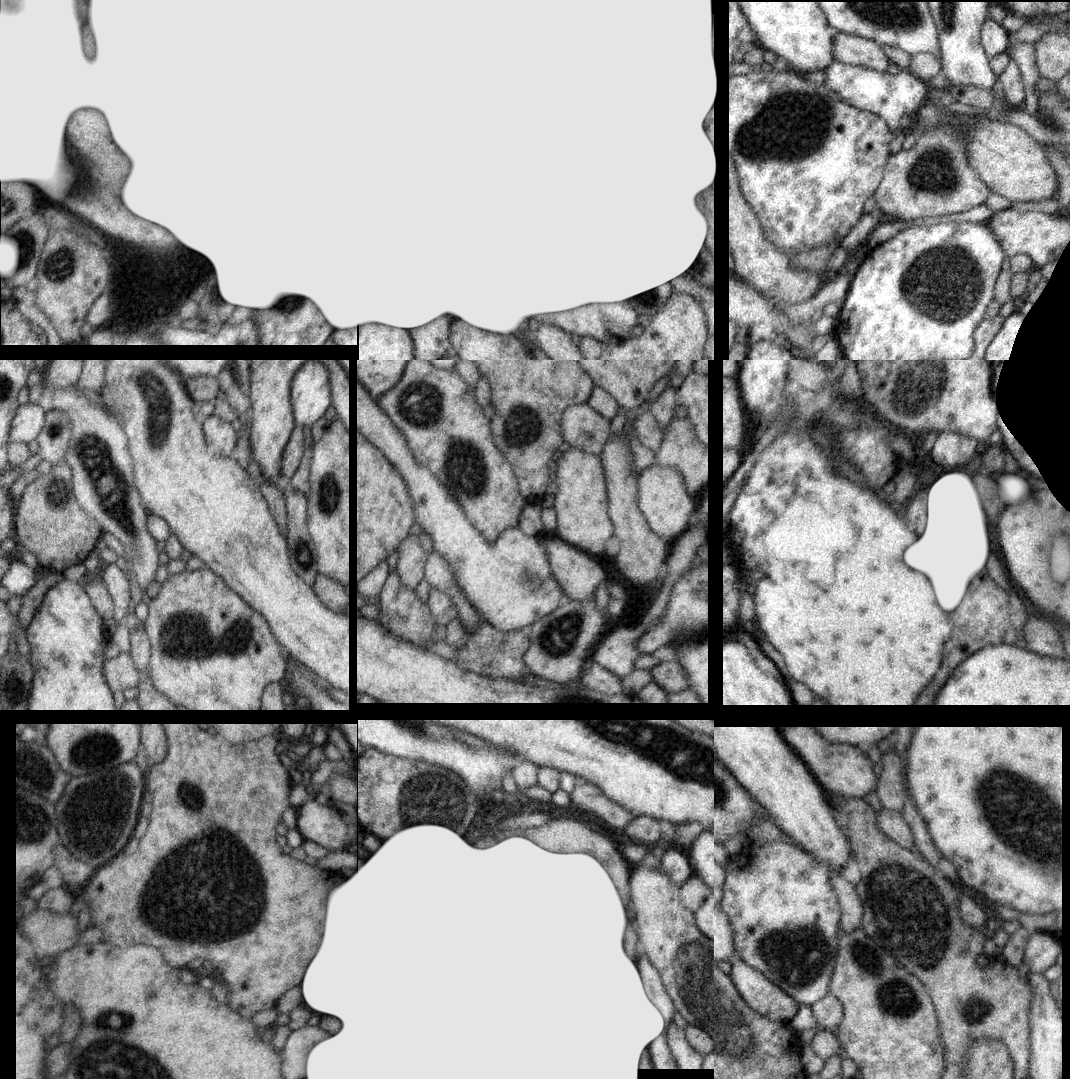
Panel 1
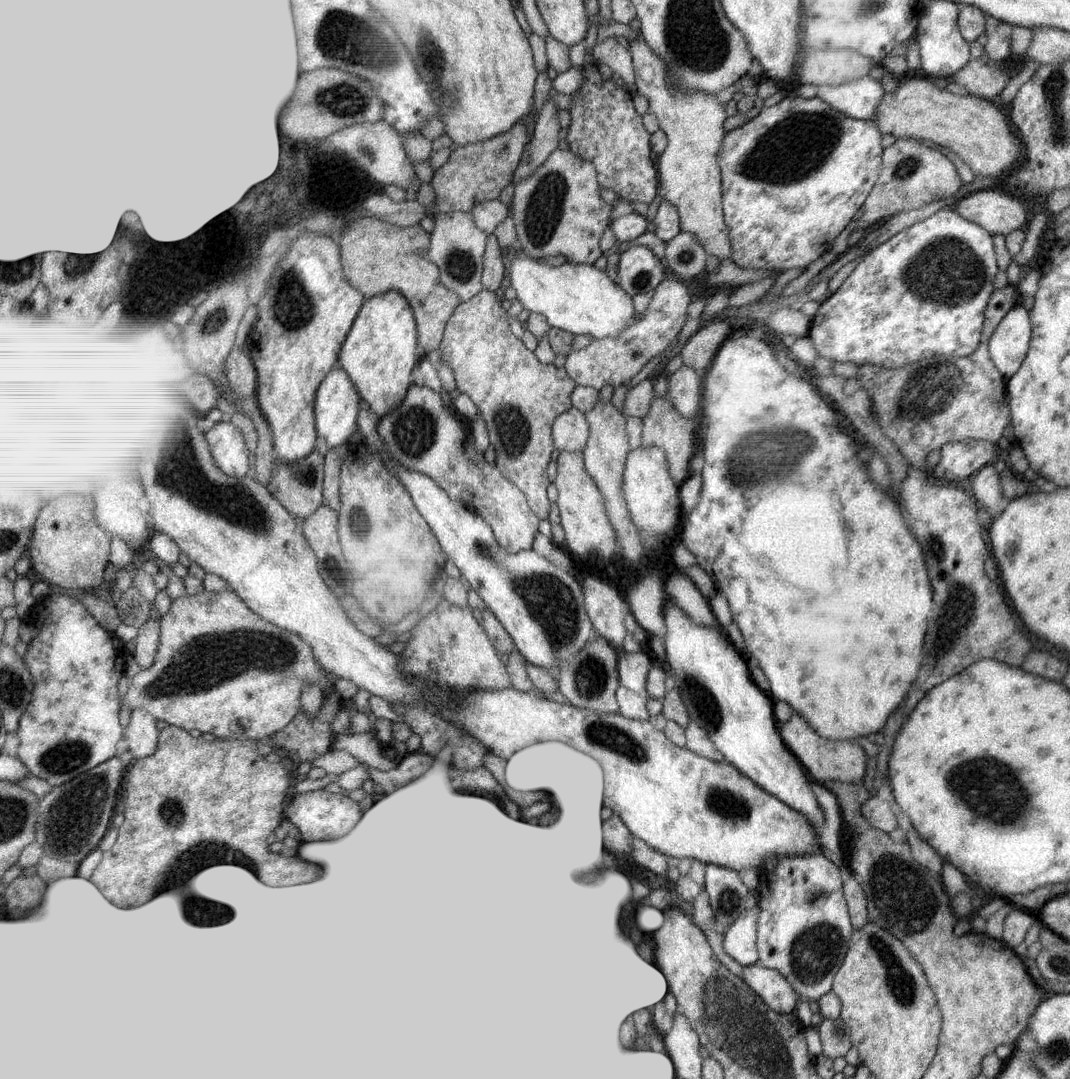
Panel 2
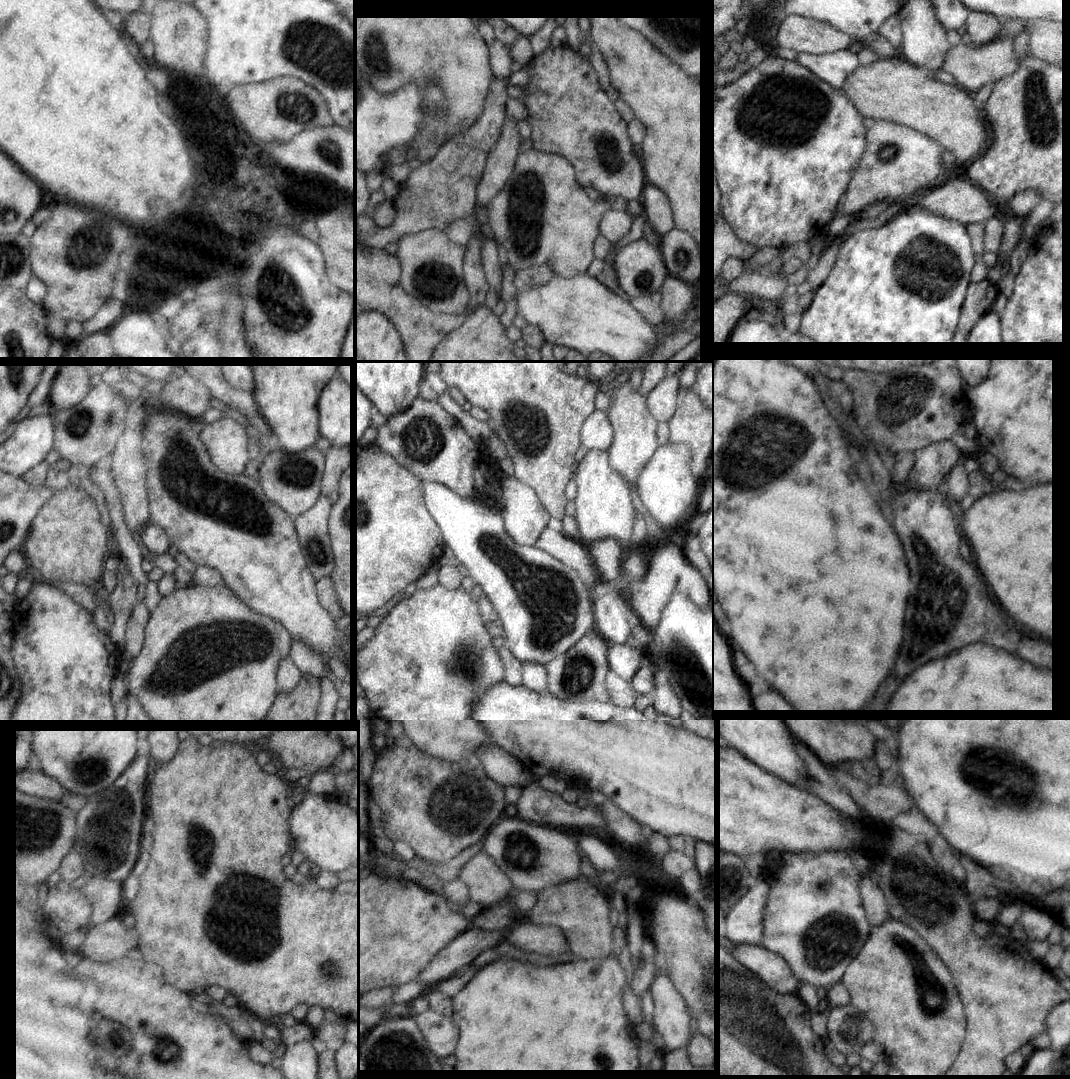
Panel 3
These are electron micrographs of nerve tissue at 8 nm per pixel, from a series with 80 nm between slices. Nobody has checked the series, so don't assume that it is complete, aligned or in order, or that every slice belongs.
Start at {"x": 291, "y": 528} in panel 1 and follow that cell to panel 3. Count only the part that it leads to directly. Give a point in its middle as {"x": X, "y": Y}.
{"x": 314, "y": 526}

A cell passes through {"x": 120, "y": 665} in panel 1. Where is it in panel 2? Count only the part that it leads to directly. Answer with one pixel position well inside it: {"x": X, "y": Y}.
{"x": 226, "y": 673}

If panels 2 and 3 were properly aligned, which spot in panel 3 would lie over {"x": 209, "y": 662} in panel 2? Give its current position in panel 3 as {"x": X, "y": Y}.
{"x": 192, "y": 656}

